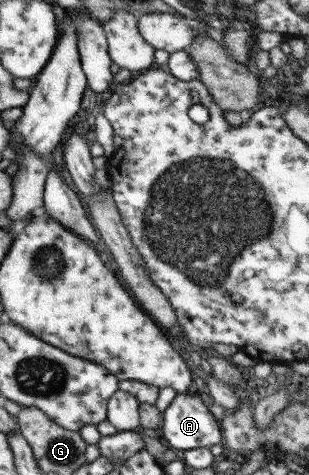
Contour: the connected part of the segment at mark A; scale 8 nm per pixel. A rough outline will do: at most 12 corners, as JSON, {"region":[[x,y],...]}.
{"region":[[194,390],[175,395],[161,435],[175,451],[222,443]]}

